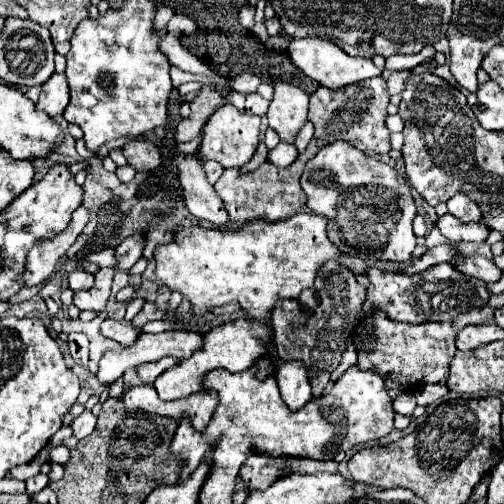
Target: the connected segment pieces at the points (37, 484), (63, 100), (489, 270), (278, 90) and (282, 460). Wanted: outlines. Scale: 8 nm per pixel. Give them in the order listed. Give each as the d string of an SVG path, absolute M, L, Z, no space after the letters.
M36 474L36 476L32 476L32 478L26 480L26 492L28 492L30 496L34 496L34 494L40 492L46 484L48 484L48 476L46 476L46 474Z
M54 74L42 88L40 100L36 104L38 110L46 112L48 116L64 114L64 108L68 106L68 84L64 74Z
M462 254L458 262L452 262L462 274L484 280L484 282L498 282L502 276L502 270L484 256L478 254Z
M276 84L274 98L268 108L268 124L280 134L280 140L294 142L300 126L306 122L310 96L292 84Z
M250 452L246 464L240 468L240 476L248 484L248 490L264 490L280 478L284 464L290 460L290 456L260 456L260 452Z

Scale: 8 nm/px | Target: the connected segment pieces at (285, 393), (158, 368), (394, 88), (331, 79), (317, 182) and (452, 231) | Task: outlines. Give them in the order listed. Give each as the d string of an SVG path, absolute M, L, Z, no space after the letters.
M300 360L282 362L276 372L280 394L290 410L302 408L312 398L312 386L308 384L308 370Z
M166 356L166 358L162 358L162 360L158 360L158 362L140 364L140 366L136 368L136 374L138 374L138 378L140 378L144 384L152 384L152 382L160 376L160 372L164 372L166 368L170 368L170 366L176 364L176 362L178 362L176 358Z
M396 70L388 74L388 92L390 94L400 94L404 90L404 82L410 76L408 70Z
M294 38L294 40L290 40L288 54L290 54L292 62L308 78L312 78L318 84L322 84L326 88L332 88L332 90L344 88L348 84L362 82L366 78L374 78L374 76L382 74L382 70L378 70L370 58L352 58L342 48L332 44L332 40L324 40L324 38Z
M334 142L324 146L312 160L306 162L302 174L302 190L308 196L306 208L330 220L328 236L342 252L364 260L384 258L394 262L408 262L412 258L412 252L416 248L416 234L412 230L416 206L404 176L394 166L366 156L348 142Z
M452 214L438 216L436 228L440 230L442 236L446 236L452 242L484 242L488 236L488 226L484 224L462 224L458 218Z

